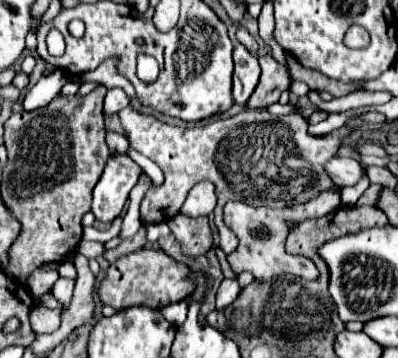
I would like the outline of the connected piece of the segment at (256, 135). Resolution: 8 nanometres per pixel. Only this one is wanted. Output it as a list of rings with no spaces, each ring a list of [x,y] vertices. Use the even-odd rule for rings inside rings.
[[[131,107],[121,109],[119,117],[121,117],[123,129],[129,133],[131,147],[137,153],[155,161],[165,175],[165,183],[161,187],[151,187],[145,193],[145,197],[141,201],[143,219],[155,221],[155,223],[169,221],[181,209],[181,203],[185,201],[191,187],[195,183],[207,179],[217,189],[217,227],[219,227],[219,235],[221,235],[219,247],[225,253],[235,251],[238,246],[236,235],[223,223],[223,207],[227,201],[243,201],[243,203],[253,205],[253,207],[291,207],[291,205],[303,205],[303,203],[315,199],[323,191],[339,189],[331,181],[329,173],[325,171],[325,163],[337,155],[343,139],[353,131],[351,127],[339,127],[327,135],[315,137],[307,131],[309,123],[301,115],[277,117],[277,115],[271,115],[267,109],[247,109],[235,117],[219,119],[219,121],[213,121],[209,125],[193,127],[193,129],[181,129],[181,127],[161,123],[153,115],[137,113]]]

